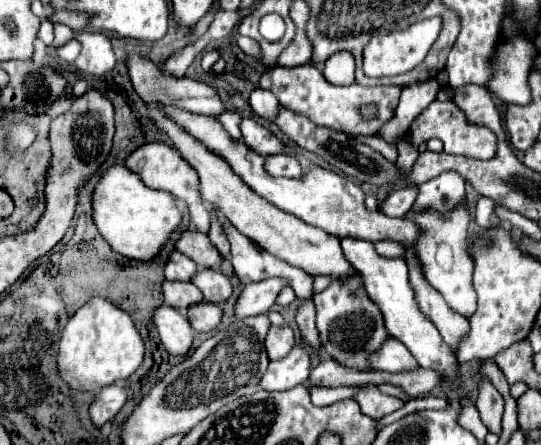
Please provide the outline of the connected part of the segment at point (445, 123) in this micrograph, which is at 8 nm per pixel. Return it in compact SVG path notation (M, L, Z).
M433 101L421 115L415 117L413 125L409 127L407 139L413 147L419 147L421 143L429 139L441 139L445 143L445 153L459 153L459 155L469 155L477 159L491 159L497 149L497 139L489 129L473 129L465 123L465 115L455 107L455 103L441 103Z

